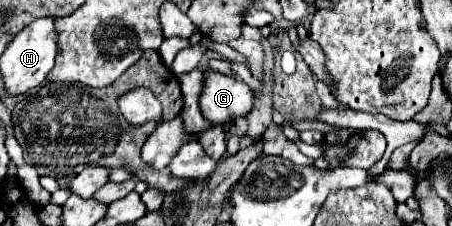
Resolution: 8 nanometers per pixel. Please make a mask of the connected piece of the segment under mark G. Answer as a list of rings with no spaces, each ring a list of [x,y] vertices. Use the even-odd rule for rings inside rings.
[[[207,69],[201,93],[201,111],[209,123],[227,131],[235,117],[247,117],[251,113],[253,101],[255,95],[245,81]]]

